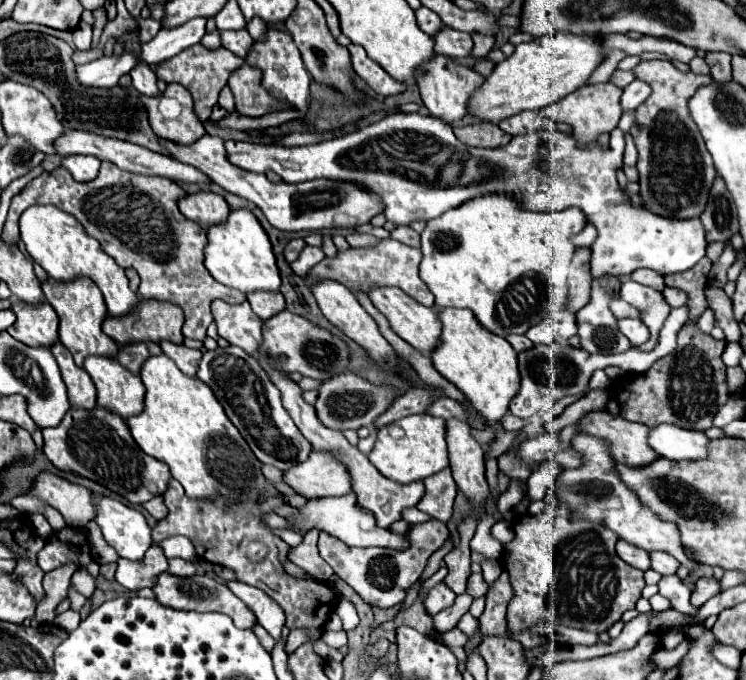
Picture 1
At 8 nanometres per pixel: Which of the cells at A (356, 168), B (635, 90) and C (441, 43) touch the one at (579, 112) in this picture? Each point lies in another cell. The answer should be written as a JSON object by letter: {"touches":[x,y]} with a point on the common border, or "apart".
{"A":{"touches":[583,143]},"B":{"touches":[620,101]},"C":"apart"}

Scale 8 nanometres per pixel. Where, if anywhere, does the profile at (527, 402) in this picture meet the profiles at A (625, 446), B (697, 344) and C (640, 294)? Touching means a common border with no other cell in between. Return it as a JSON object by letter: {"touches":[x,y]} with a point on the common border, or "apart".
{"A":"apart","B":{"touches":[670,352]},"C":{"touches":[658,335]}}

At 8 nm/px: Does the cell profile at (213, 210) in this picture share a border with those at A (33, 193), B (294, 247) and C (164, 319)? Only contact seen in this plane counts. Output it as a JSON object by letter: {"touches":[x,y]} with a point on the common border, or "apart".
{"A":{"touches":[185,216]},"B":"apart","C":"apart"}

